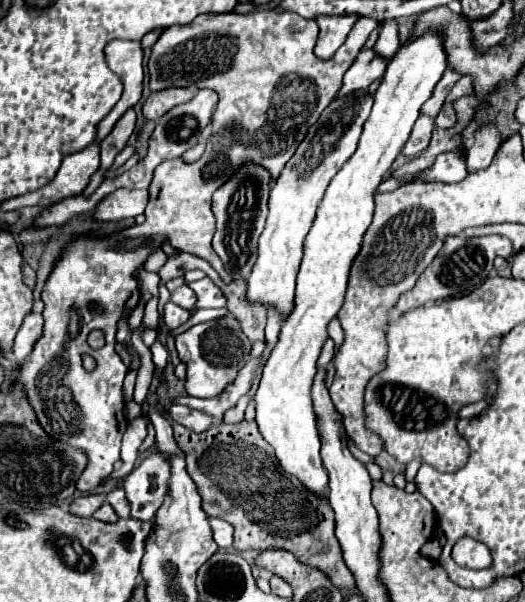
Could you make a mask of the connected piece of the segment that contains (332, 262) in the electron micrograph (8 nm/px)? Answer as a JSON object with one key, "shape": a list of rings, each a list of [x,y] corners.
{"shape":[[[426,30],[414,42],[400,44],[392,56],[386,74],[374,94],[372,114],[364,124],[358,150],[342,166],[330,182],[316,220],[304,240],[304,258],[298,272],[294,308],[282,324],[280,338],[272,350],[262,380],[256,392],[256,422],[260,434],[274,448],[276,458],[288,474],[294,474],[302,484],[314,492],[326,492],[326,470],[320,458],[320,438],[314,426],[314,410],[310,388],[316,376],[316,360],[324,342],[328,340],[328,322],[344,304],[350,268],[362,248],[362,236],[368,230],[374,214],[374,194],[386,172],[402,152],[414,122],[420,116],[422,104],[432,96],[434,86],[446,70],[444,36],[436,30]]]}

